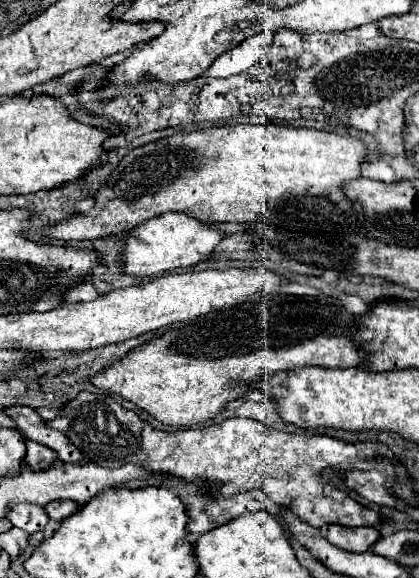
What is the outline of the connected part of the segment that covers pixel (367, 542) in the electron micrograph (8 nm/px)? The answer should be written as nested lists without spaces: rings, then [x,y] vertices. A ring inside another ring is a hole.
[[[333,524],[327,530],[327,540],[347,552],[367,552],[379,538],[381,538],[381,534],[373,526],[347,528],[347,526]]]

